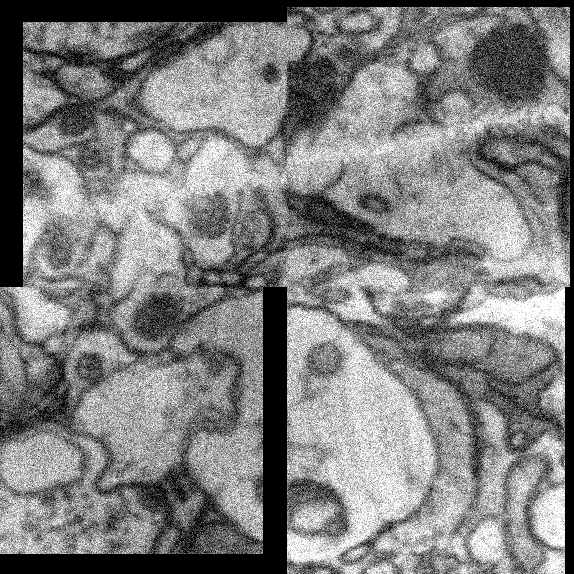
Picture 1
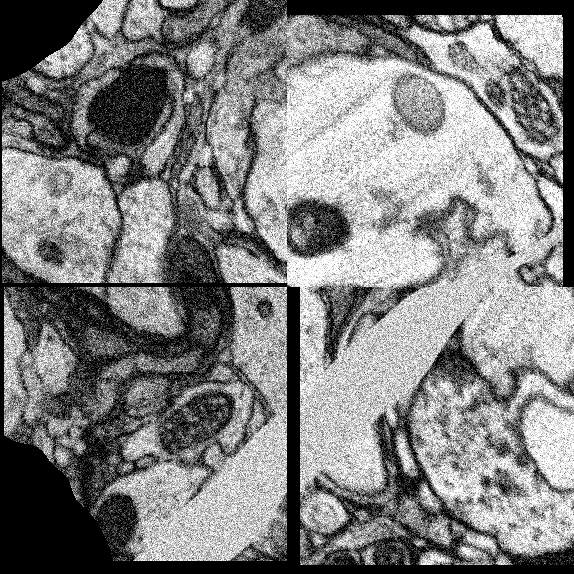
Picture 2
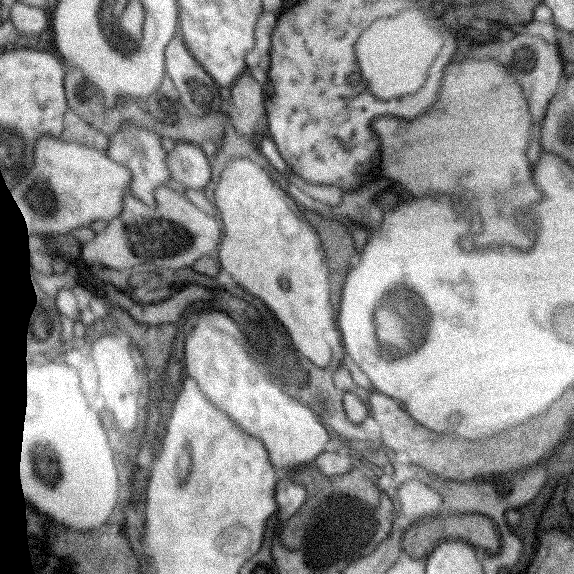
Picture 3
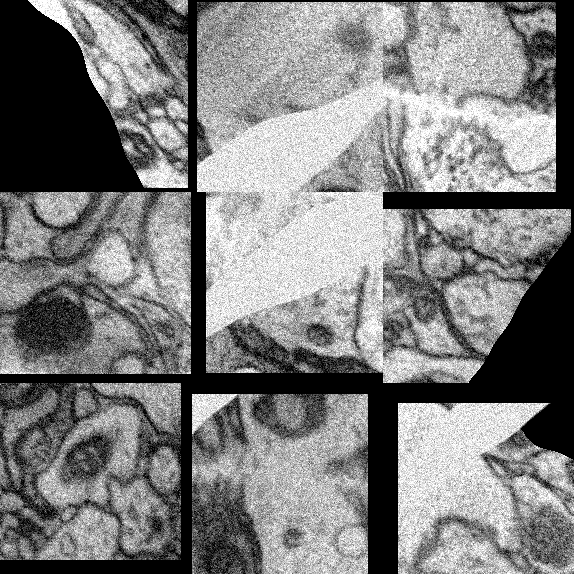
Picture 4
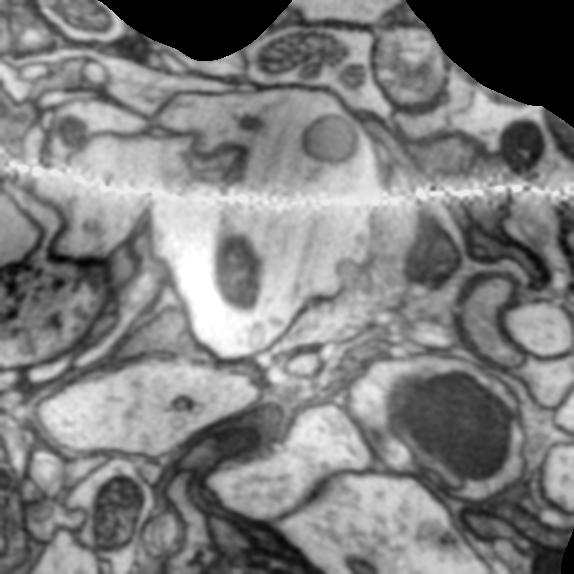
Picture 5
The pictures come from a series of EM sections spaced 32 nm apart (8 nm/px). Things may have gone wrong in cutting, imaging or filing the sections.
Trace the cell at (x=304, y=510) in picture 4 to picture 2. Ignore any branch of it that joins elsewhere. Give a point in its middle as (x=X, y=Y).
(x=279, y=354)

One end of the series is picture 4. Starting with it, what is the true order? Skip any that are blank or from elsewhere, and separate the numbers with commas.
4, 1, 3, 2, 5

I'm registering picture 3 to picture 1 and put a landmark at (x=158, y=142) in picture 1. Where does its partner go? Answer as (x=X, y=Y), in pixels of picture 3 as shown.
(x=200, y=174)

